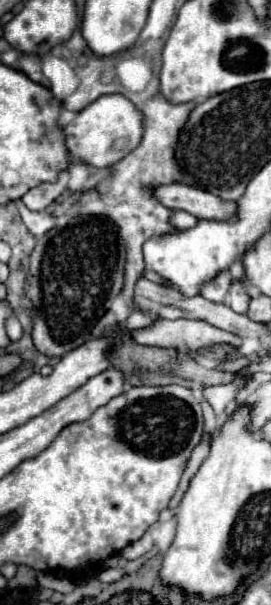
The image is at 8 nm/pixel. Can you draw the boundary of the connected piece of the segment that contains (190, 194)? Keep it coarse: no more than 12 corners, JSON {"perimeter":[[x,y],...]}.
{"perimeter":[[180,183],[152,195],[170,211],[198,219],[230,219],[236,207]]}

